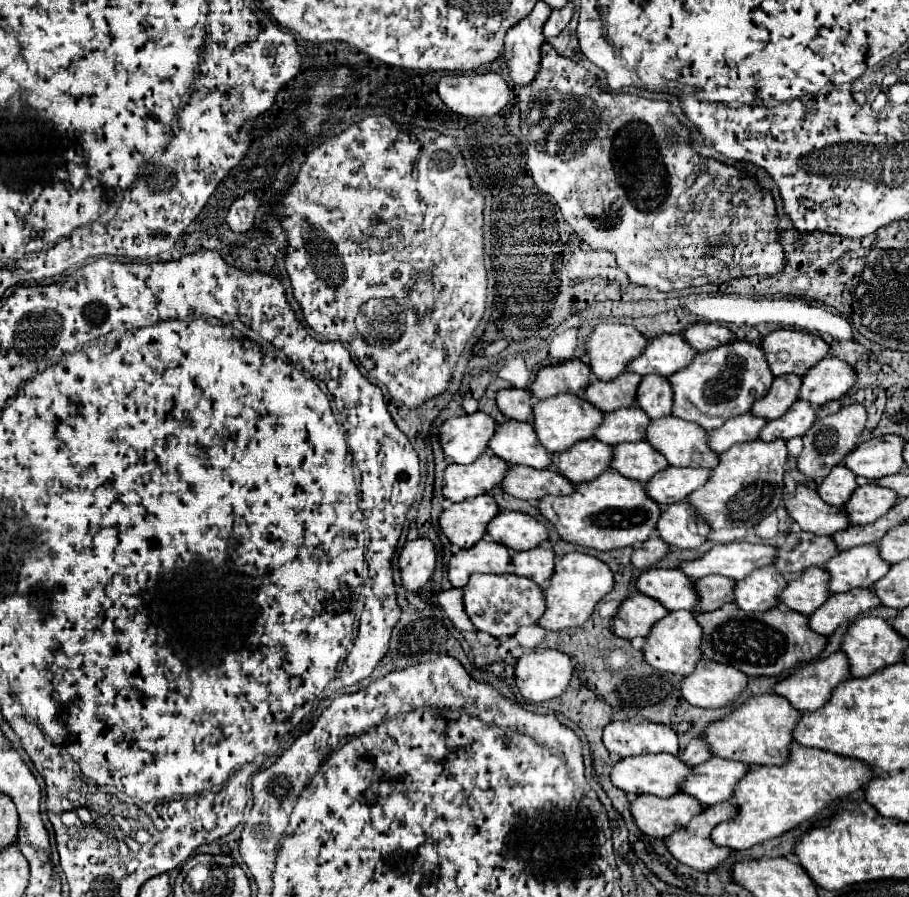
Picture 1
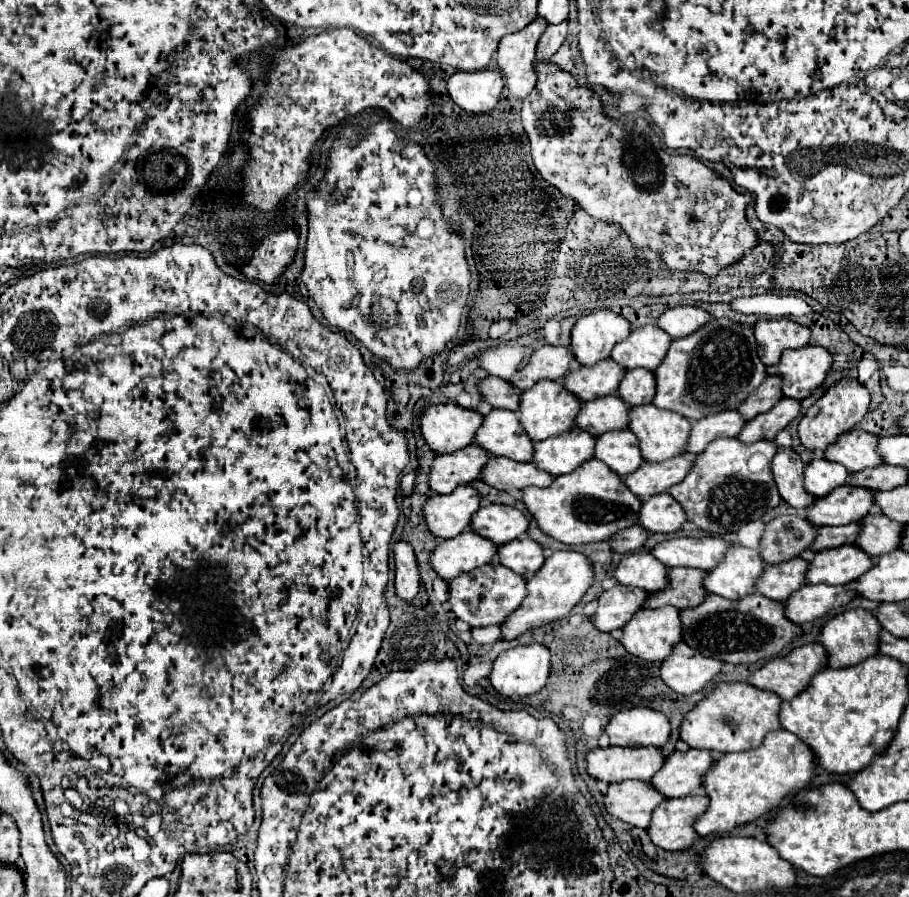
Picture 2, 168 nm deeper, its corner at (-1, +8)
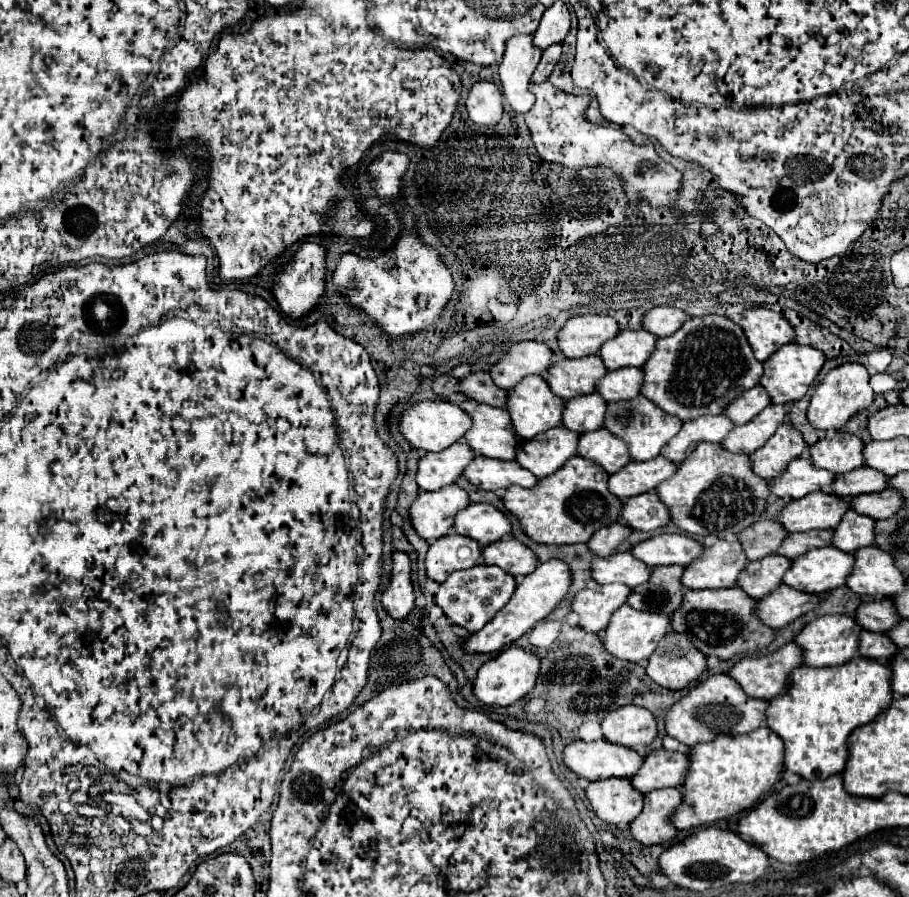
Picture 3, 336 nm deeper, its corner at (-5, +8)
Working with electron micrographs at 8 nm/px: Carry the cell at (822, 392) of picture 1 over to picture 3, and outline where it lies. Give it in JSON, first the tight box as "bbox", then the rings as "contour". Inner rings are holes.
{"bbox":[760,343,826,403],"contour":[[[788,343],[788,345],[780,347],[768,361],[764,361],[764,377],[760,383],[766,387],[772,403],[800,401],[806,395],[808,387],[818,377],[824,363],[826,363],[826,355],[822,351],[818,351],[814,347],[798,345],[798,343]]]}

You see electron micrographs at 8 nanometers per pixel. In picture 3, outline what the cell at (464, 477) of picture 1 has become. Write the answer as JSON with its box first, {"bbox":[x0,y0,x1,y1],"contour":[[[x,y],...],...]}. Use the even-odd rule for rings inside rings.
{"bbox":[416,441,474,491],"contour":[[[456,441],[444,451],[428,453],[418,463],[416,483],[426,491],[438,491],[462,477],[464,467],[474,459],[474,451],[464,441]]]}

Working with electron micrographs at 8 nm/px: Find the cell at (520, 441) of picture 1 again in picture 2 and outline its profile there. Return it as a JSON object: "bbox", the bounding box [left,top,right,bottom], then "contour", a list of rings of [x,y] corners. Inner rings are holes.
{"bbox":[474,409,532,461],"contour":[[[492,409],[476,431],[474,441],[492,455],[508,457],[514,461],[532,459],[532,439],[520,431],[520,423],[514,411]]]}

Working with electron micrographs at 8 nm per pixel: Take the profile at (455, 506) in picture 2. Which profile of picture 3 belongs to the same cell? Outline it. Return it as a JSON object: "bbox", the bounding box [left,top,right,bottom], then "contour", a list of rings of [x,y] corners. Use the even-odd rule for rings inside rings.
{"bbox":[410,483,468,543],"contour":[[[452,483],[436,493],[422,491],[410,507],[410,519],[418,535],[432,543],[434,539],[440,539],[444,533],[452,531],[452,519],[468,505],[468,493]]]}

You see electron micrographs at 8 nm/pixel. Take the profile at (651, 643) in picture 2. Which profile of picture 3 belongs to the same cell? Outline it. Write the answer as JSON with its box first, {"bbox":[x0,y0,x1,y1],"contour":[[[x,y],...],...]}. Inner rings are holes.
{"bbox":[604,607,672,663],"contour":[[[620,607],[604,633],[604,645],[606,649],[616,655],[618,659],[624,661],[634,661],[634,663],[644,663],[648,661],[648,655],[652,655],[652,651],[656,649],[658,641],[672,629],[672,621],[668,615],[656,615],[656,613],[648,613],[648,611],[636,611],[632,607]]]}

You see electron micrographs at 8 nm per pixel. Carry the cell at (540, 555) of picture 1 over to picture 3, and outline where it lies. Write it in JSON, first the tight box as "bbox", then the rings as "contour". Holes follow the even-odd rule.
{"bbox":[482,539,538,575],"contour":[[[502,539],[500,543],[486,545],[482,551],[486,565],[498,565],[500,569],[508,571],[510,575],[528,575],[536,569],[538,559],[532,555],[532,549],[520,543],[518,539]]]}

